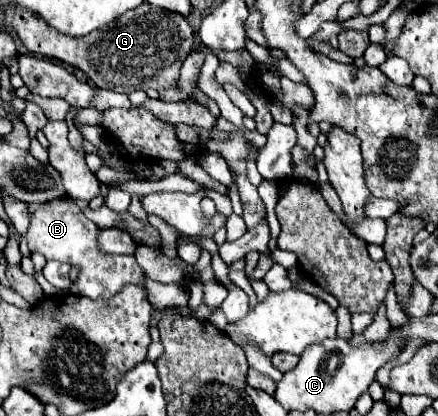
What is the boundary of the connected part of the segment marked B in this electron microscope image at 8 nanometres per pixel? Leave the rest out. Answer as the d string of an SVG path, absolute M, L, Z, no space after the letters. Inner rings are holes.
M61 197L43 203L35 213L31 213L31 225L27 229L27 245L31 253L41 253L47 261L57 259L69 263L71 267L79 269L77 283L73 291L85 295L93 301L111 299L127 285L139 285L145 289L145 271L139 267L133 255L111 255L99 249L99 227L89 221L83 211L73 203L71 197Z

